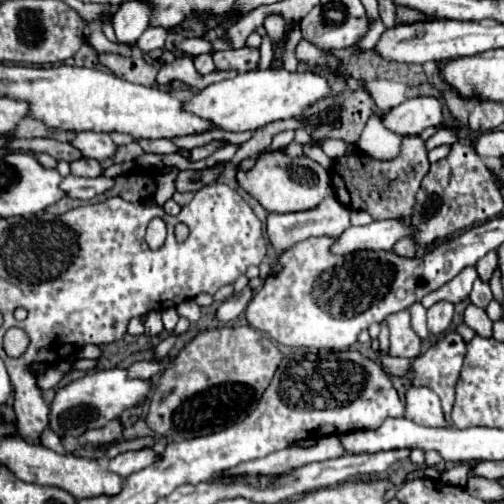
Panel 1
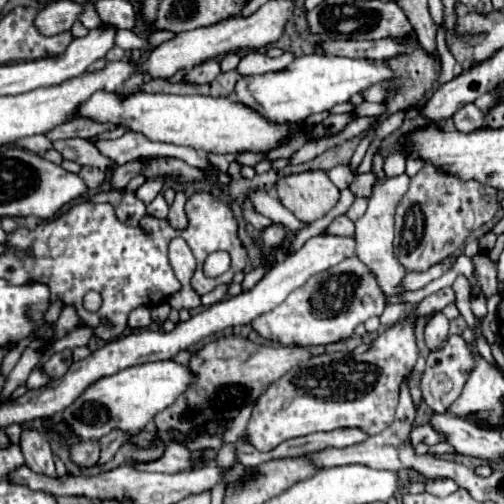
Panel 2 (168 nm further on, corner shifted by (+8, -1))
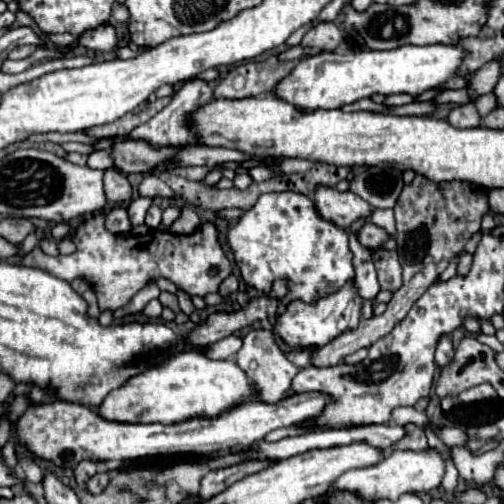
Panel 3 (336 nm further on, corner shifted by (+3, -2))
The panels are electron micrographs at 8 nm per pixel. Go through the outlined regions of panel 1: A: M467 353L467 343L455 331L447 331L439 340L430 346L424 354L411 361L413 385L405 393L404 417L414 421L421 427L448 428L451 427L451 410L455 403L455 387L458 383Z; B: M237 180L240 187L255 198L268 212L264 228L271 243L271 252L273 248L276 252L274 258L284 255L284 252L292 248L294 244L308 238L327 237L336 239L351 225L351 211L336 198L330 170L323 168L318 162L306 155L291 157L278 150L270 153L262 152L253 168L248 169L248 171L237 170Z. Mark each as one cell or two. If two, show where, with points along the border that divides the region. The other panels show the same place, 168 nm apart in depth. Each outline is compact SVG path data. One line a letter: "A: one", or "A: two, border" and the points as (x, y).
A: two, border (412, 385), (427, 386), (439, 398), (442, 411), (447, 416)
B: two, border (334, 195), (329, 195), (319, 204), (306, 210), (268, 213)

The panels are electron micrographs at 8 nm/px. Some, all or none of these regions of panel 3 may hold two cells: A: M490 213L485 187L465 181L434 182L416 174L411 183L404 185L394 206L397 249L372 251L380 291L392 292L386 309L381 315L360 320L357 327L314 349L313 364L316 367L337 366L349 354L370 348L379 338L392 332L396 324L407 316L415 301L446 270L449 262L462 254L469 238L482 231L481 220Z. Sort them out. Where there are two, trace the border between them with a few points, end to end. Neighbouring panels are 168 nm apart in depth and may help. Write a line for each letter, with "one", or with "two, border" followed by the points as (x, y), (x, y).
A: two, border (396, 250), (401, 267), (402, 281), (401, 285), (392, 293)

